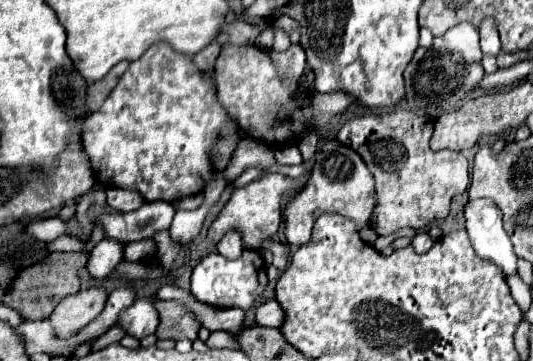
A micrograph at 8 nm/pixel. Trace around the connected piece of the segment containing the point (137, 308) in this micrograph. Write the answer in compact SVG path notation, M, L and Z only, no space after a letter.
M140 298L120 314L118 324L128 334L142 340L148 334L154 334L154 330L158 326L158 312L156 312L154 304L148 298Z

